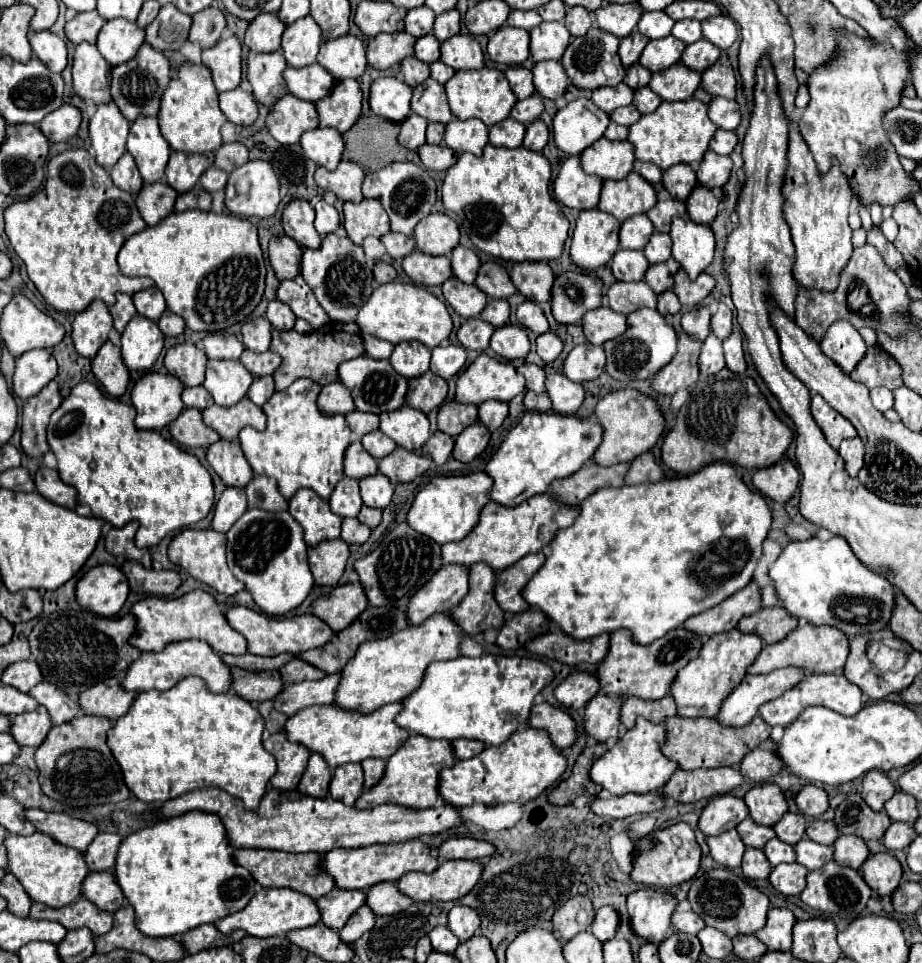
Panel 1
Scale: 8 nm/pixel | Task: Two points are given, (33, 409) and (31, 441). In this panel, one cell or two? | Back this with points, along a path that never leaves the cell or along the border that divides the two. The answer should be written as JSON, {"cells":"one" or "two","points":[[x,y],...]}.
{"cells":"one","points":[[28,425]]}

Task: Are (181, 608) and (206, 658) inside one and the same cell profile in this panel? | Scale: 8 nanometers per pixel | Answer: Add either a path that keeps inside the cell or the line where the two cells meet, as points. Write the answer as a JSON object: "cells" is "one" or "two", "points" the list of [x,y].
{"cells":"two","points":[[141,652],[160,652],[168,644],[196,639],[203,640],[205,645],[210,646],[212,650],[216,651],[216,654],[224,657]]}

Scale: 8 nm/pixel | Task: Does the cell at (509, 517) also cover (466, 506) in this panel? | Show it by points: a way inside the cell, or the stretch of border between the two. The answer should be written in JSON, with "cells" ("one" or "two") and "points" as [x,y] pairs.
{"cells":"two","points":[[441,545],[463,540],[472,531],[472,528],[476,527],[482,508],[491,501]]}

